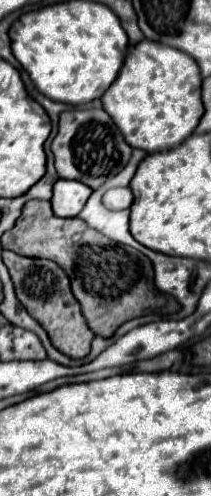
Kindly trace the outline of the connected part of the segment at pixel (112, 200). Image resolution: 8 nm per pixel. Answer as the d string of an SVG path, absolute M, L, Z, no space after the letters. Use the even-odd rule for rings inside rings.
M116 187L116 189L110 189L110 191L106 191L104 197L102 197L104 207L108 207L110 211L130 209L132 201L134 201L134 195L132 195L132 189L128 189L128 187Z

